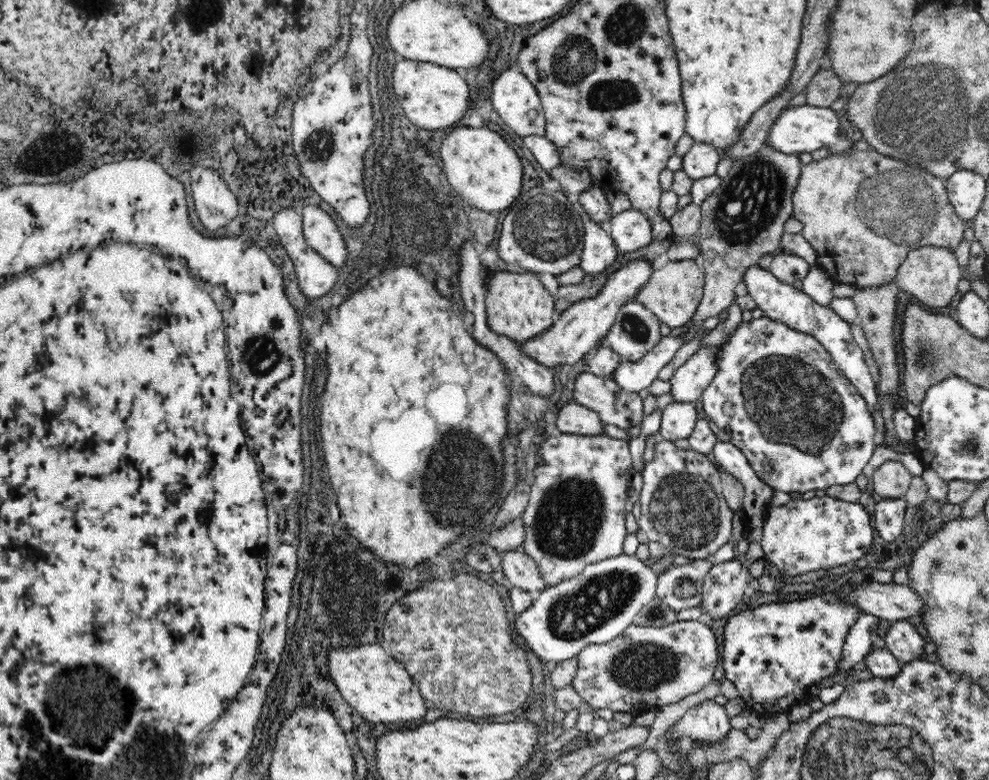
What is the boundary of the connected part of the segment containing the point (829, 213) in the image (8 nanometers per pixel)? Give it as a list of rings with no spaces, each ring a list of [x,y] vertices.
[[[850,150],[804,164],[792,194],[792,204],[794,218],[802,222],[800,234],[816,254],[812,268],[858,290],[880,288],[892,282],[906,256],[920,246],[938,246],[956,252],[956,246],[964,240],[964,220],[956,214],[956,208],[948,198],[946,180],[920,170],[920,166],[908,166],[906,162],[888,158],[876,150]]]

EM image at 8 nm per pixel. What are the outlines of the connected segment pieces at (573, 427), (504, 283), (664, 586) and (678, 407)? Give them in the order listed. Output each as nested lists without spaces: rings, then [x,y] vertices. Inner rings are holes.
[[[570,402],[566,404],[560,412],[558,412],[558,418],[556,418],[556,428],[562,432],[562,434],[580,434],[580,436],[602,436],[604,434],[604,424],[600,422],[600,418],[576,404],[576,402]]]
[[[498,268],[496,276],[488,282],[488,294],[486,294],[486,320],[488,328],[500,336],[510,338],[512,342],[532,340],[540,334],[544,334],[552,326],[552,314],[556,312],[554,296],[548,294],[548,290],[542,286],[540,276],[532,272],[524,274],[512,274],[508,270]]]
[[[736,514],[736,518],[734,518],[734,532],[732,532],[732,538],[730,538],[730,540],[728,540],[718,552],[714,552],[714,554],[708,556],[706,560],[694,560],[694,562],[684,564],[684,566],[672,566],[672,568],[668,568],[666,572],[658,574],[658,580],[656,580],[656,596],[662,598],[662,602],[666,602],[666,604],[668,604],[672,610],[676,610],[676,612],[686,610],[686,608],[692,608],[692,606],[700,606],[700,604],[702,604],[704,578],[706,578],[708,572],[712,570],[712,566],[734,560],[734,550],[736,550],[738,542],[740,542],[742,536],[744,536],[744,528],[746,528],[746,526],[744,526],[740,514]]]
[[[672,402],[664,408],[662,412],[662,426],[660,426],[660,436],[664,440],[676,442],[682,438],[690,438],[698,422],[698,410],[696,404],[678,404]]]

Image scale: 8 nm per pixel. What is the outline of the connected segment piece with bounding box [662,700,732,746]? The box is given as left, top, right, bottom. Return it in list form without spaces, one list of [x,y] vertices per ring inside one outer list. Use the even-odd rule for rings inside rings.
[[[704,700],[702,704],[690,708],[684,718],[676,726],[672,726],[662,738],[680,740],[682,736],[686,736],[692,740],[692,744],[712,746],[716,742],[722,742],[730,730],[732,724],[724,706],[712,700]]]

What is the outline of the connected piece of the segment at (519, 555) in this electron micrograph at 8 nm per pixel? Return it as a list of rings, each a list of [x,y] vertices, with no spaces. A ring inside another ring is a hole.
[[[512,550],[500,556],[502,556],[502,572],[506,574],[510,586],[526,592],[534,592],[534,590],[544,592],[548,588],[548,584],[542,580],[536,560],[530,558],[524,550]]]

